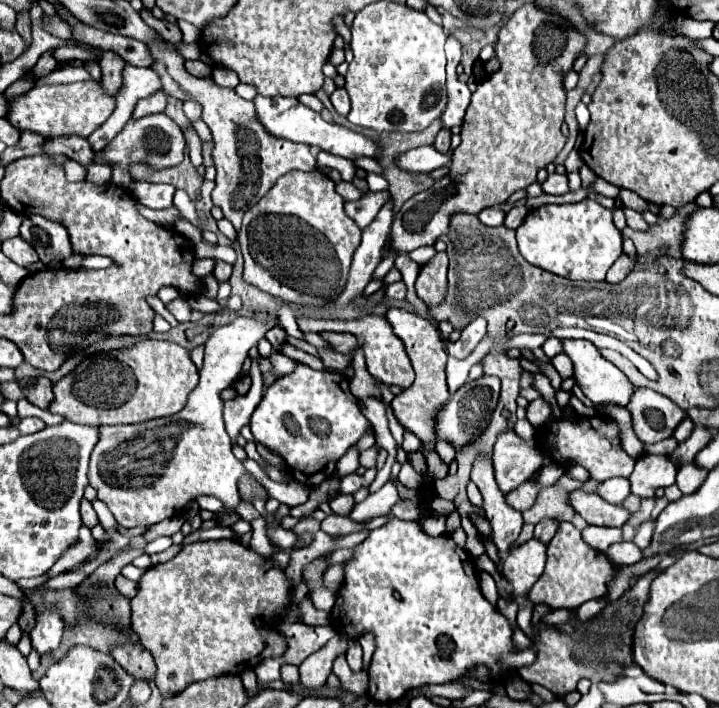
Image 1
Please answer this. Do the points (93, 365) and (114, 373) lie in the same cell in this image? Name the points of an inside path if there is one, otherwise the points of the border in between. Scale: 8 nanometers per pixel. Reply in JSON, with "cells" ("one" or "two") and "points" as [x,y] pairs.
{"cells":"one","points":[[104,376]]}

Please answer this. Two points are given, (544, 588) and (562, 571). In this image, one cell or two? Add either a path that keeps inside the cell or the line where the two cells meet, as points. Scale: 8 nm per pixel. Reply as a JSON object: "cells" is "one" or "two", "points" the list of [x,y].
{"cells":"one","points":[[552,582]]}

